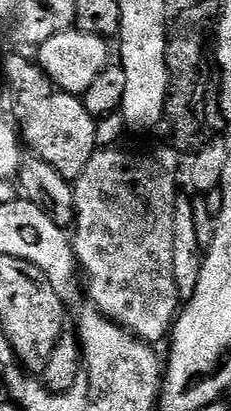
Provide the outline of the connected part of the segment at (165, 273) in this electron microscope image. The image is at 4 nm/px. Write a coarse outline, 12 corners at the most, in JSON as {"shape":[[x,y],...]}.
{"shape":[[100,147],[73,181],[85,296],[166,341],[181,153]]}

